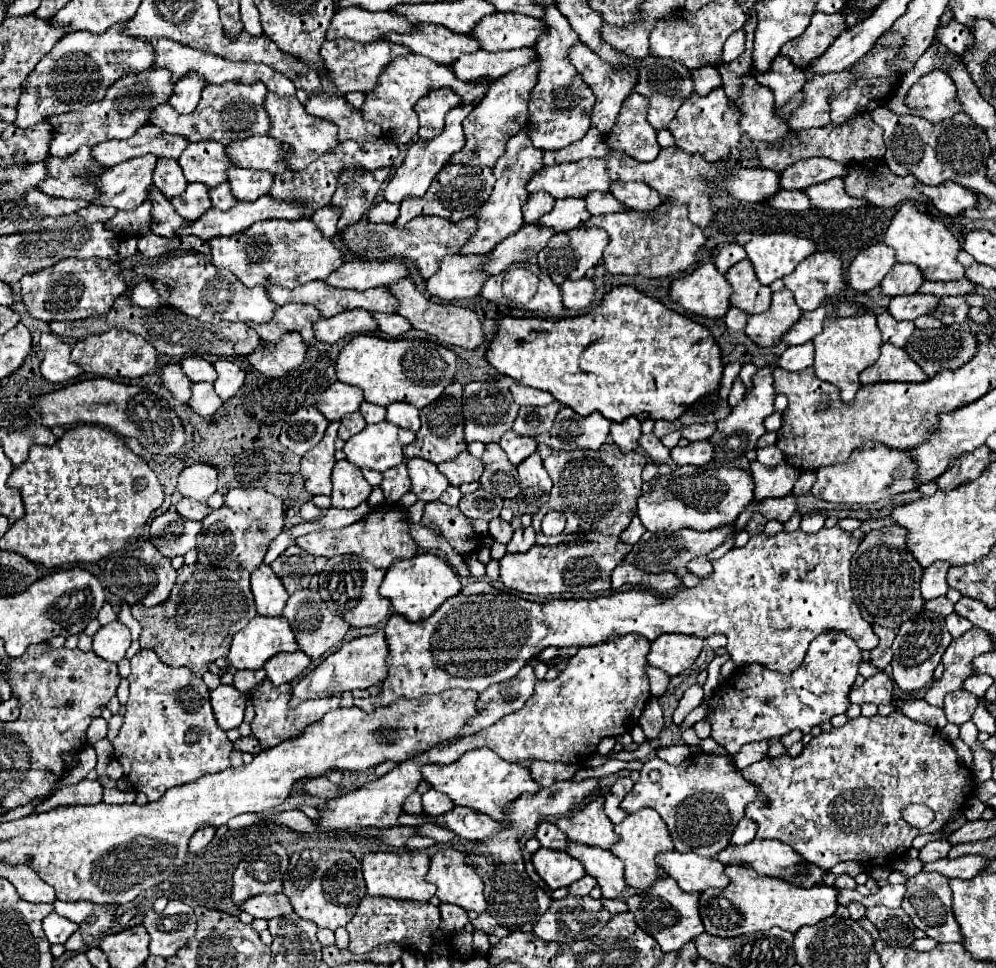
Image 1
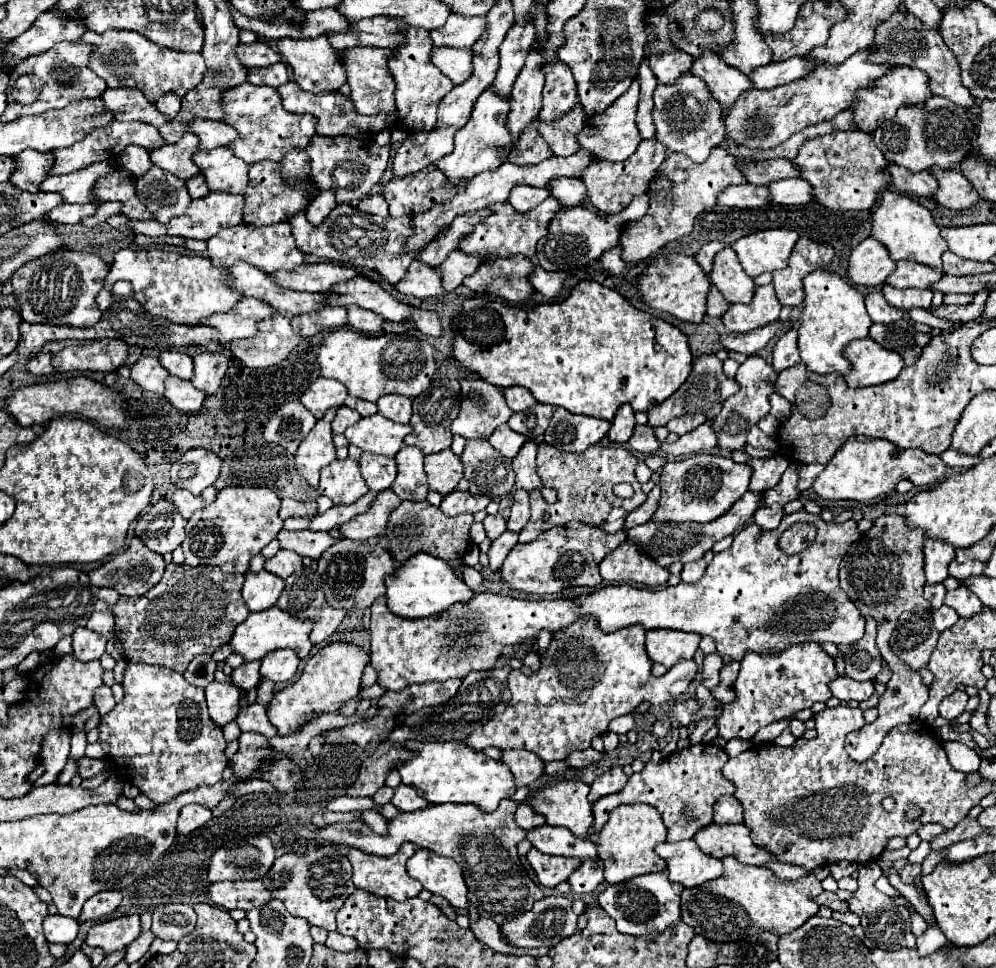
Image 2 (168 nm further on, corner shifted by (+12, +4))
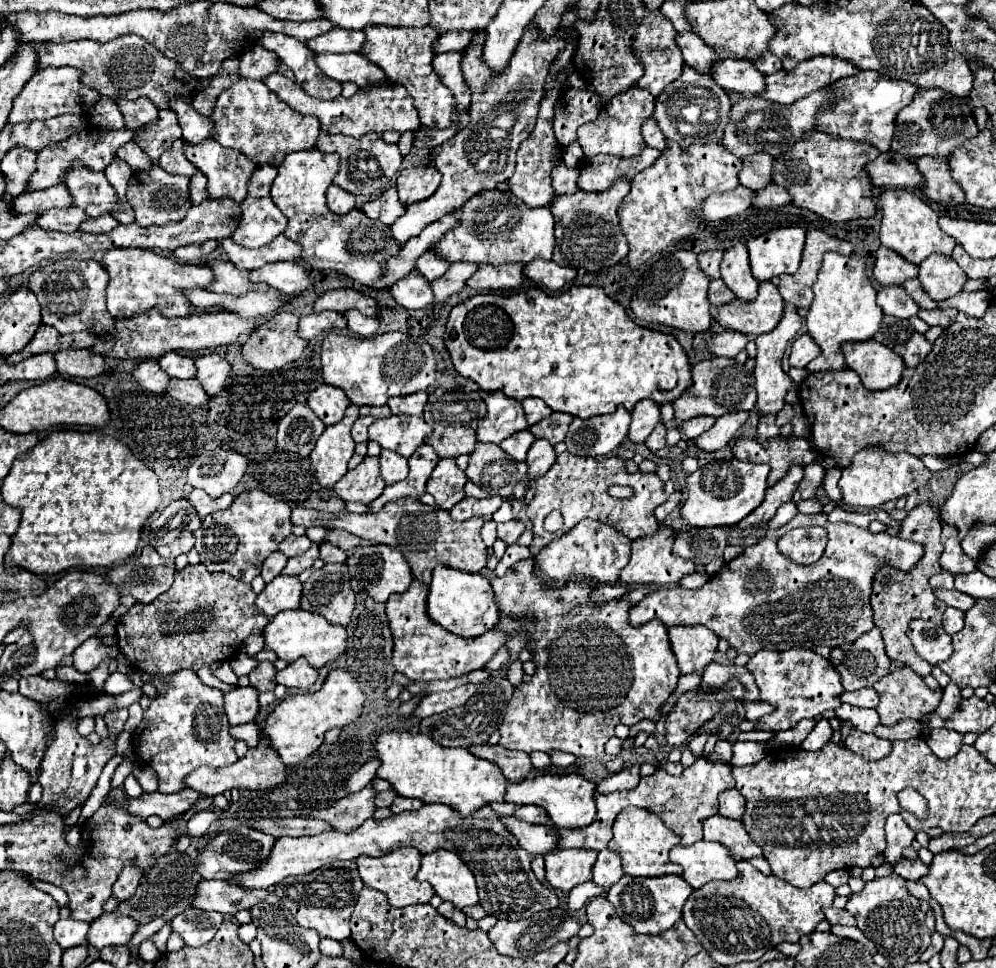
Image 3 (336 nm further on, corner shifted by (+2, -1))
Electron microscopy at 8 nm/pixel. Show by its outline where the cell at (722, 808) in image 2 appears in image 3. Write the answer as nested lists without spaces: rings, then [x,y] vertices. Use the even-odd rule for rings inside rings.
[[[732,788],[732,790],[726,790],[724,794],[720,794],[718,798],[720,802],[720,814],[726,816],[726,818],[734,818],[734,820],[740,820],[742,814],[744,814],[744,796]]]

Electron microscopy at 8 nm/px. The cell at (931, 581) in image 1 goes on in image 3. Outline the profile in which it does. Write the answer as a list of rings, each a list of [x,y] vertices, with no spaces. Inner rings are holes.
[[[942,526],[942,544],[944,552],[940,564],[944,570],[950,570],[952,574],[968,574],[976,570],[976,562],[968,558],[960,546],[956,526]]]

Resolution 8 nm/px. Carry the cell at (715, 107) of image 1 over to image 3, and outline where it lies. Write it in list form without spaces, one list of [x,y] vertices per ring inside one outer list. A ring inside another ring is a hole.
[[[684,66],[680,78],[672,82],[672,86],[666,86],[664,92],[656,98],[654,108],[654,122],[666,136],[666,140],[680,144],[680,148],[688,148],[698,140],[714,140],[720,142],[724,126],[728,124],[728,112],[730,112],[730,98],[728,94],[716,86],[708,74],[696,74],[690,66]],[[686,108],[686,112],[682,112]]]

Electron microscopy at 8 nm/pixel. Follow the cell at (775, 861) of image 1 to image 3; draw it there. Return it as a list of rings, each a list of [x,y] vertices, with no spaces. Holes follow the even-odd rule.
[[[714,814],[712,818],[704,820],[704,838],[728,846],[736,860],[748,860],[754,856],[762,856],[760,846],[756,846],[748,838],[748,832],[744,830],[740,820],[728,820],[720,814]]]

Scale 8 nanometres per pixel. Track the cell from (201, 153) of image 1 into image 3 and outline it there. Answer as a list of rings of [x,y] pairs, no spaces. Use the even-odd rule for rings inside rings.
[[[176,140],[176,142],[172,144],[172,150],[166,150],[166,152],[160,156],[158,164],[160,164],[166,172],[170,172],[170,174],[192,176],[192,174],[198,172],[198,168],[196,168],[192,162],[188,162],[188,158],[184,156],[182,144],[184,144],[182,140]]]

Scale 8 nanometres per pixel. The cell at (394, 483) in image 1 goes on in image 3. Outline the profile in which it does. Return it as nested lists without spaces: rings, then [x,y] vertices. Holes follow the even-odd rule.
[[[382,450],[380,472],[382,472],[382,478],[386,484],[400,482],[408,476],[408,458],[404,458],[392,450]]]

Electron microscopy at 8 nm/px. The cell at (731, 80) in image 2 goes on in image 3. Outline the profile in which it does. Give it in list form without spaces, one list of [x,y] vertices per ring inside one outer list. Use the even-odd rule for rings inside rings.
[[[686,32],[686,34],[676,34],[676,44],[678,44],[682,58],[688,66],[696,68],[702,74],[710,74],[716,52],[710,46],[706,46],[704,40],[700,40],[692,32]]]

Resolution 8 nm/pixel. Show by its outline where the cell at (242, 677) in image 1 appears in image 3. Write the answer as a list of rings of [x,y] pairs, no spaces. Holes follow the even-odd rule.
[[[260,662],[252,672],[250,672],[250,686],[254,686],[258,692],[268,692],[274,690],[276,680],[274,680],[276,668],[272,662]]]

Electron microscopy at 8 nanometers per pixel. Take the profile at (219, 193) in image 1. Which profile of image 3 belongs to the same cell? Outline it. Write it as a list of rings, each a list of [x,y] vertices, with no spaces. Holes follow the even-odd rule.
[[[196,172],[192,178],[190,178],[190,198],[192,198],[192,204],[200,204],[202,200],[206,200],[206,178],[202,172]]]

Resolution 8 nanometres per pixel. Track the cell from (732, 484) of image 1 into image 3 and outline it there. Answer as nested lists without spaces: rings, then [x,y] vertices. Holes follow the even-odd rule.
[[[714,460],[700,466],[686,480],[686,504],[682,506],[682,520],[692,526],[734,526],[756,510],[766,496],[766,480],[770,474],[768,464],[752,464],[742,460]]]

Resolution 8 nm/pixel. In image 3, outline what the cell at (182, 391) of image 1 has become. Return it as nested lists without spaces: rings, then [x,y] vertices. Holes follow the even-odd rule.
[[[150,360],[148,362],[140,362],[132,370],[132,376],[136,378],[136,382],[142,388],[146,388],[146,390],[150,390],[154,394],[160,394],[166,388],[168,380],[170,380],[170,376],[158,366],[158,362],[150,362]]]

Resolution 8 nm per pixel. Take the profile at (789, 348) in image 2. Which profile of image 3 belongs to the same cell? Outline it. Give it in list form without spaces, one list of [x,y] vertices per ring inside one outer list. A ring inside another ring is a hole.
[[[804,334],[800,338],[794,340],[792,344],[792,352],[790,352],[790,366],[796,368],[806,368],[810,360],[814,360],[816,356],[820,356],[820,346],[816,346],[816,342]]]

